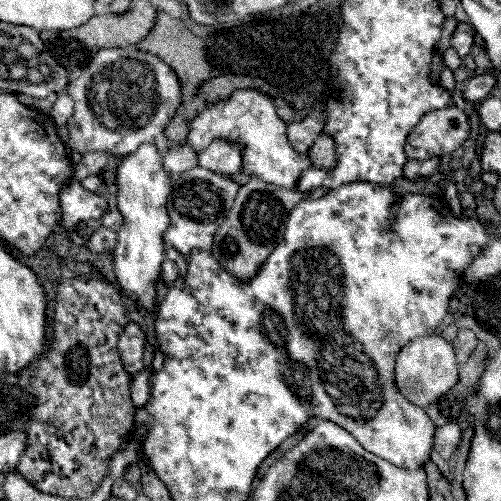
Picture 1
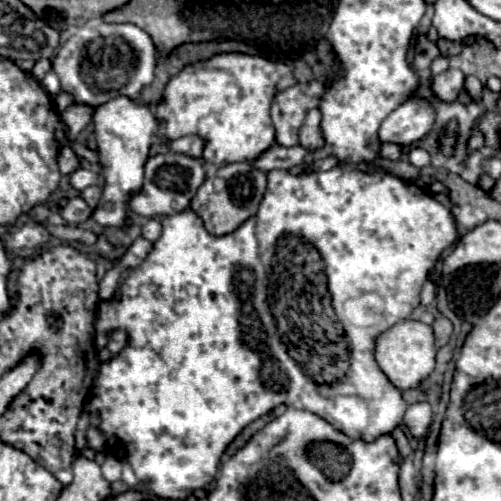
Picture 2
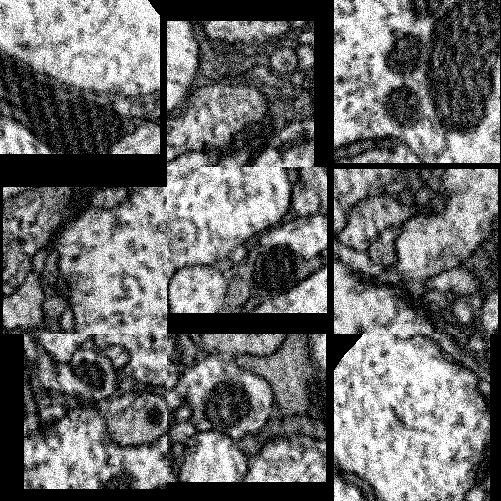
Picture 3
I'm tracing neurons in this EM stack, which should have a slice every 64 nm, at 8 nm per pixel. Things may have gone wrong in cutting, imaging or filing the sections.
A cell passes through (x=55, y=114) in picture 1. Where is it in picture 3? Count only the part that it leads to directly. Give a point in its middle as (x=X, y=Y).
(x=171, y=398)

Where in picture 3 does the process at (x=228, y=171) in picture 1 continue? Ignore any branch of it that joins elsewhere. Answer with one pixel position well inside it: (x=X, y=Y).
(x=118, y=356)

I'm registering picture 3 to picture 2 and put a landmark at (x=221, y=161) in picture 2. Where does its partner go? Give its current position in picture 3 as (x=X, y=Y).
(x=148, y=383)

